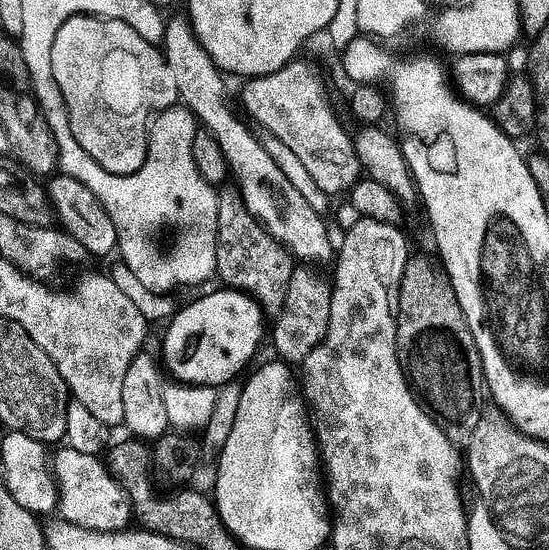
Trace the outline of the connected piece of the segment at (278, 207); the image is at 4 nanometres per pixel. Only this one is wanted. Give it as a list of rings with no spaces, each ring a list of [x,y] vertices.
[[[188,18],[169,19],[163,27],[163,54],[173,67],[173,83],[177,83],[180,102],[195,116],[202,128],[213,135],[221,146],[226,165],[232,178],[237,178],[236,190],[240,191],[245,207],[264,227],[276,243],[281,244],[294,260],[305,265],[332,264],[335,259],[335,243],[329,240],[326,220],[307,205],[302,194],[291,185],[270,154],[263,149],[260,138],[252,135],[248,127],[237,120],[231,108],[217,108],[217,66],[203,49]]]

